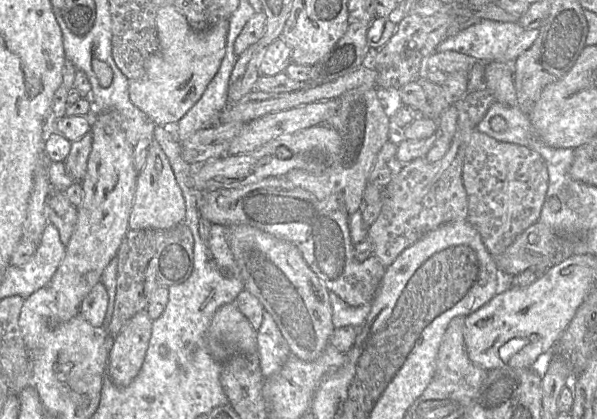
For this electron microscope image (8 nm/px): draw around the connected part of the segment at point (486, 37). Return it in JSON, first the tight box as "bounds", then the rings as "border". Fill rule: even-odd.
{"bounds":[436,19,539,91],"border":[[[481,19],[479,22],[442,41],[438,44],[436,50],[452,50],[480,61],[470,69],[468,75],[468,91],[476,91],[484,87],[484,63],[489,61],[513,63],[522,52],[532,45],[539,33],[539,29],[524,29],[517,22]]]}

